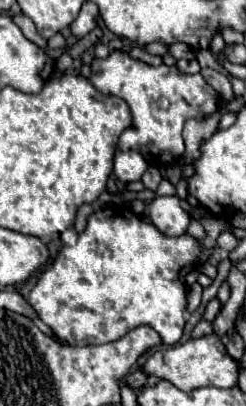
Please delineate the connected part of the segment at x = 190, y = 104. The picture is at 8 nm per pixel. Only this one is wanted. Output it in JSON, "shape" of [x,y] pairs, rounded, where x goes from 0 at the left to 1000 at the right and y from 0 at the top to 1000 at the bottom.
{"shape":[[[451,126],[435,145],[378,145],[370,209],[419,234],[492,239],[541,278],[541,303],[484,337],[492,372],[565,372],[606,406],[695,406],[744,387],[744,308],[760,293],[825,293],[890,268],[890,229],[809,185],[736,185],[711,165],[598,160],[500,126]]]}

